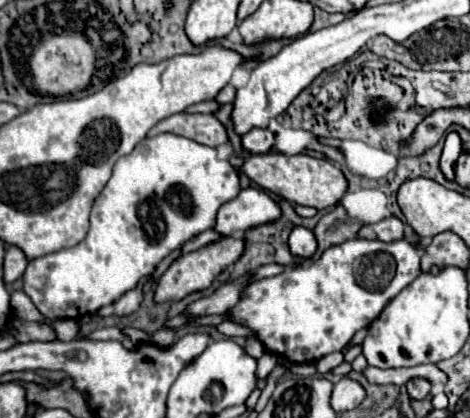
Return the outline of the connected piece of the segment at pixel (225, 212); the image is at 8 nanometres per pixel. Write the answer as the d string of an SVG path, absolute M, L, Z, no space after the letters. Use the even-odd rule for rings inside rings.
M244 188L234 200L220 206L214 230L222 236L246 232L254 224L266 224L278 216L276 202L258 188Z

